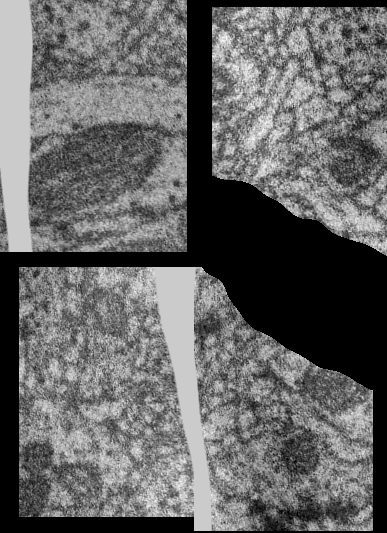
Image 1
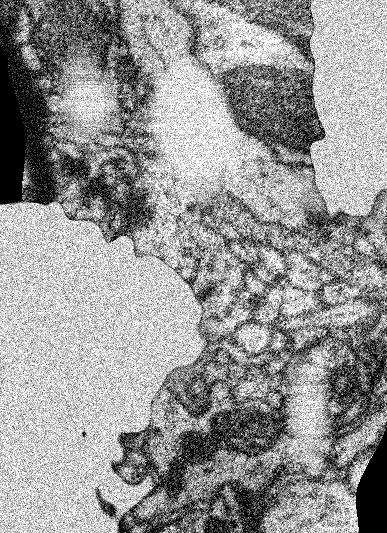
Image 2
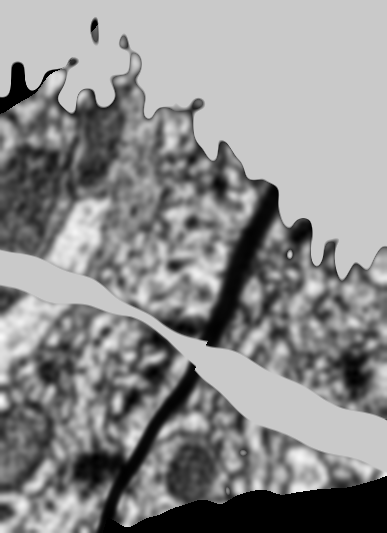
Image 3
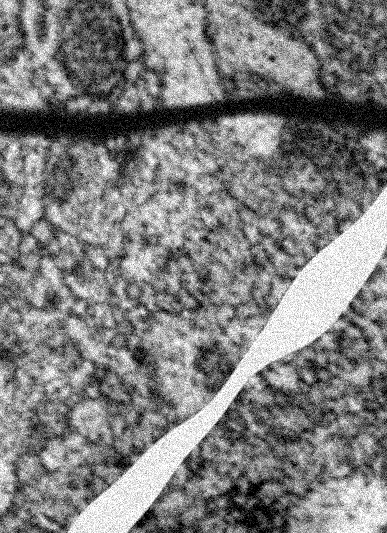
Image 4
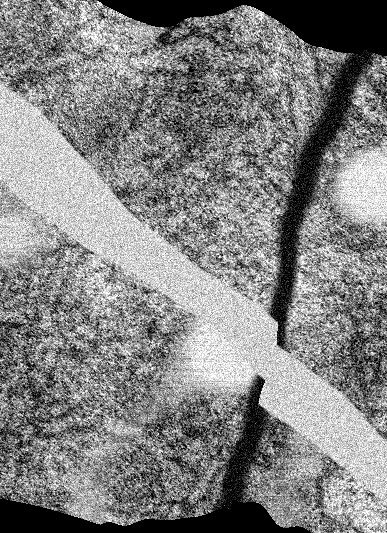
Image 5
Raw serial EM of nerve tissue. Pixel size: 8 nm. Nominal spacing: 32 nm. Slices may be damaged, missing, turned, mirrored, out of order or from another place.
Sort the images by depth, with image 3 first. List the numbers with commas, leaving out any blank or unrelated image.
3, 4, 5, 1, 2

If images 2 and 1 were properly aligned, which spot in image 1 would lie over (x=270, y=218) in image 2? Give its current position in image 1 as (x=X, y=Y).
(x=375, y=119)

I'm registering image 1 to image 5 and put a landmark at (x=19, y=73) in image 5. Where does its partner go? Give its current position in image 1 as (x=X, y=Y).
(x=158, y=224)

